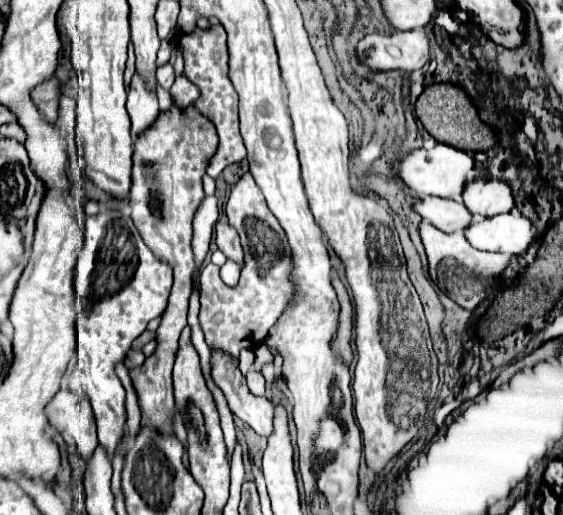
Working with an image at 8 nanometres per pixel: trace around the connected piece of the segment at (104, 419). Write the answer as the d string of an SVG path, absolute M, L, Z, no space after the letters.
M111 209L105 213L97 213L87 217L87 233L79 251L79 263L75 273L75 309L77 318L75 330L77 338L78 367L81 369L79 386L70 387L72 391L83 391L89 397L95 421L97 421L97 437L99 443L111 453L111 459L117 453L119 441L127 433L127 415L125 415L125 387L121 385L115 365L125 361L131 343L147 329L147 323L163 313L167 307L167 297L171 293L173 273L165 261L159 261L151 249L147 249L145 241L139 237L135 223L131 217L119 209Z

